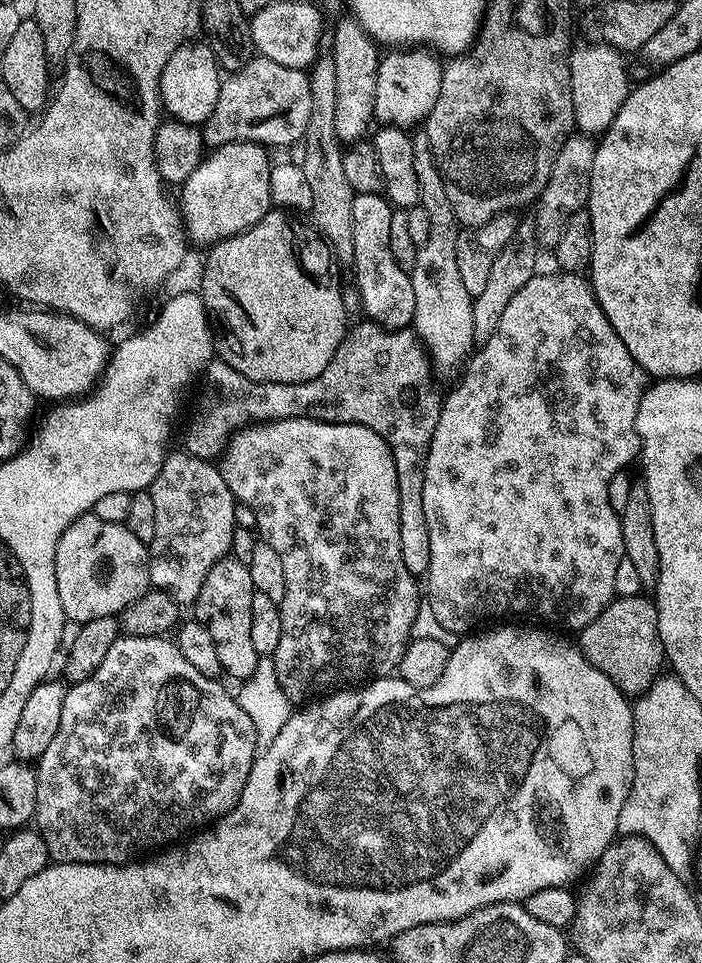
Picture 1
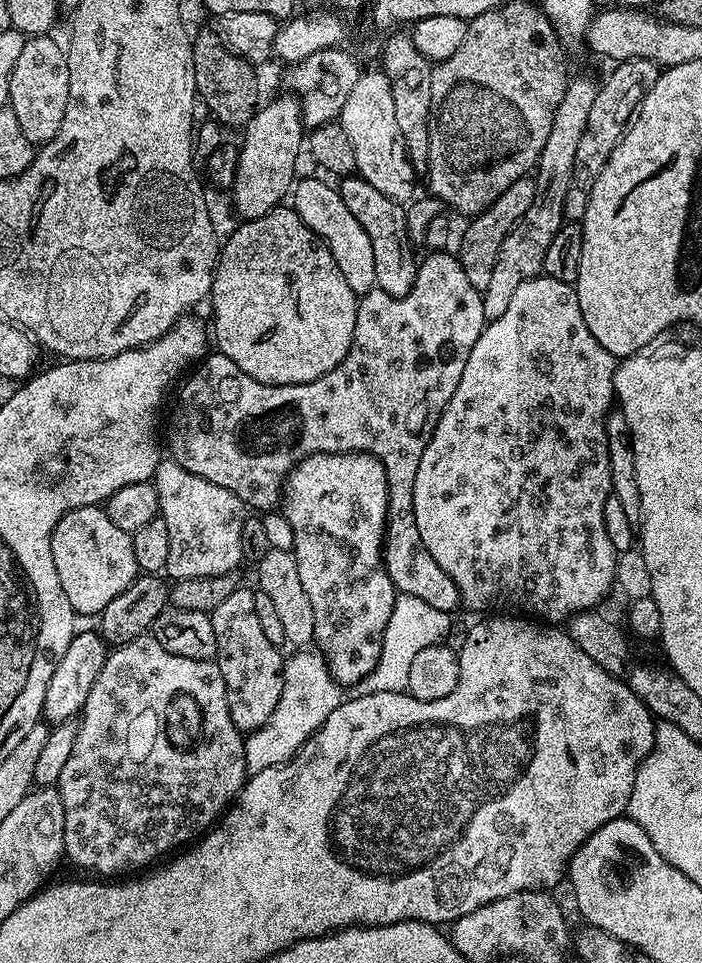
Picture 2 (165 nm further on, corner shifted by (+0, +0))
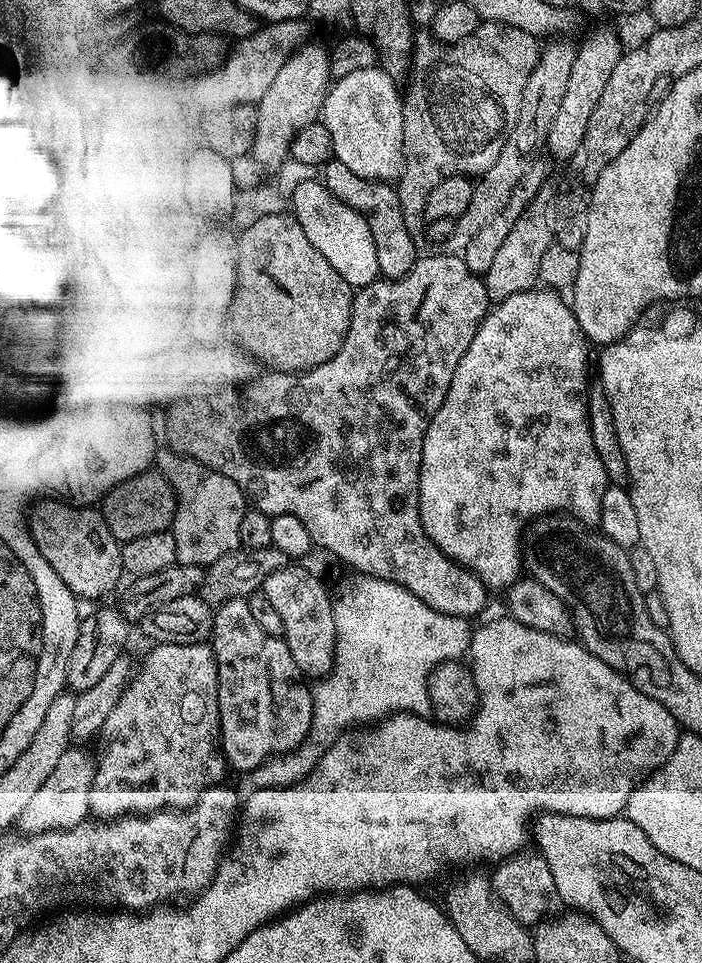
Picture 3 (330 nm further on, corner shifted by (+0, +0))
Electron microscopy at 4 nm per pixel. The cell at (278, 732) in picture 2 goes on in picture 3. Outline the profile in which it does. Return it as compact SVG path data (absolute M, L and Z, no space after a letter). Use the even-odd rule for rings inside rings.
M359 574L349 577L334 588L336 662L312 693L312 725L308 737L297 751L243 773L238 783L241 793L290 788L307 780L328 749L343 737L340 735L359 720L379 721L389 714L427 717L432 712L432 699L428 697L432 672L440 664L469 655L474 628L465 617L442 614L410 594L410 590L389 580Z

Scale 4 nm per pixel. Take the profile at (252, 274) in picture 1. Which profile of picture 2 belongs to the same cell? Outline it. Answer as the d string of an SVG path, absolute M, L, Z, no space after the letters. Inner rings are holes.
M291 206L272 208L258 218L237 223L233 233L223 241L216 261L216 273L212 276L211 300L212 328L210 324L210 332L214 337L215 347L226 358L230 358L230 362L234 362L234 366L238 366L238 370L250 374L250 378L254 378L263 384L290 386L291 384L314 382L318 378L322 378L322 374L334 370L334 366L341 364L350 350L350 342L354 334L354 322L356 321L358 293L350 290L350 282L346 282L346 278L342 278L342 270L338 270L338 262L334 262L334 254L330 254L330 250L325 246L324 241L318 234L314 234L314 230L310 230L310 226L306 226L306 222L302 222L302 218L298 218L298 214Z

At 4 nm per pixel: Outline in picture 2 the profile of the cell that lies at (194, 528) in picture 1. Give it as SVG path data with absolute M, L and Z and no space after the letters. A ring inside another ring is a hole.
M171 458L161 459L154 483L160 503L159 519L166 522L170 533L170 554L164 572L173 581L221 576L236 572L242 564L242 522L246 506L230 490L214 482L206 482L198 474L190 474Z

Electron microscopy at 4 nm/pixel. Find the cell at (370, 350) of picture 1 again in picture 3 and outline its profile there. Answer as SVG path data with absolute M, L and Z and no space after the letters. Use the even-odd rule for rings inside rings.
M335 158L323 165L322 182L326 186L326 190L330 190L330 194L334 194L334 198L338 198L342 202L346 202L346 206L358 210L358 214L367 216L370 234L374 234L374 250L378 250L380 276L384 278L378 278L372 284L367 284L353 295L350 330L346 334L338 354L334 354L334 358L330 358L330 362L322 362L322 366L311 368L309 372L299 374L272 370L267 373L269 376L267 374L261 375L258 379L241 387L235 394L229 395L232 397L221 408L192 408L189 412L174 413L168 420L167 447L179 456L188 456L191 460L196 460L210 470L226 474L226 478L233 480L244 491L251 507L257 508L260 512L271 517L284 514L296 515L310 532L313 545L317 549L319 547L325 548L330 555L337 556L344 564L349 564L353 573L394 582L398 586L410 590L410 594L414 594L422 602L426 602L426 606L430 606L447 616L473 618L472 616L478 615L487 606L488 596L490 596L489 589L484 587L484 584L471 569L457 564L426 534L420 517L420 467L422 466L424 432L430 426L438 406L442 406L442 402L450 390L450 378L454 378L454 370L458 370L458 362L462 362L462 354L466 354L466 350L470 350L470 342L474 342L474 334L478 334L480 323L490 311L488 291L483 279L474 275L470 266L466 266L463 256L443 254L424 256L420 260L420 268L412 268L416 264L416 243L418 240L417 237L410 234L410 230L406 230L406 218L402 218L400 199L391 183L362 178L362 174L354 174L354 170L342 166L342 162Z

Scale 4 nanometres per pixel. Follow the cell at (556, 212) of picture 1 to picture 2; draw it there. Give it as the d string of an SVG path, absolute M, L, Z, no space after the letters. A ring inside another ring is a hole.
M628 60L617 63L612 73L597 87L594 106L590 106L590 119L586 122L586 134L578 142L578 158L574 158L574 178L566 194L564 219L568 222L583 221L588 205L588 191L598 178L602 166L616 149L616 144L626 131L626 125L635 117L644 94L658 82L662 68L652 60Z

